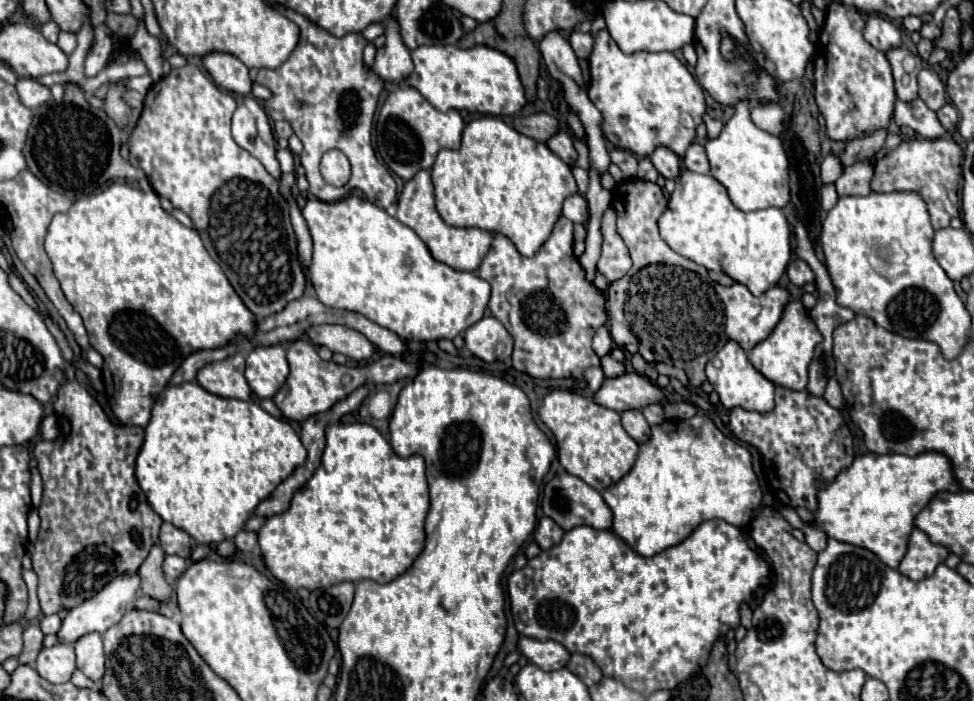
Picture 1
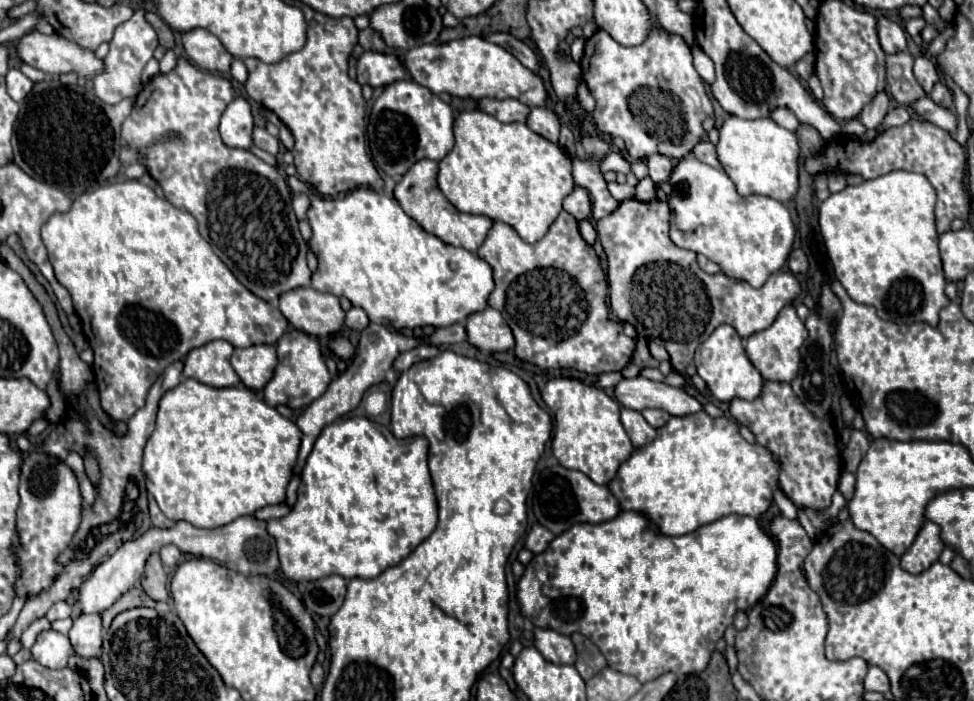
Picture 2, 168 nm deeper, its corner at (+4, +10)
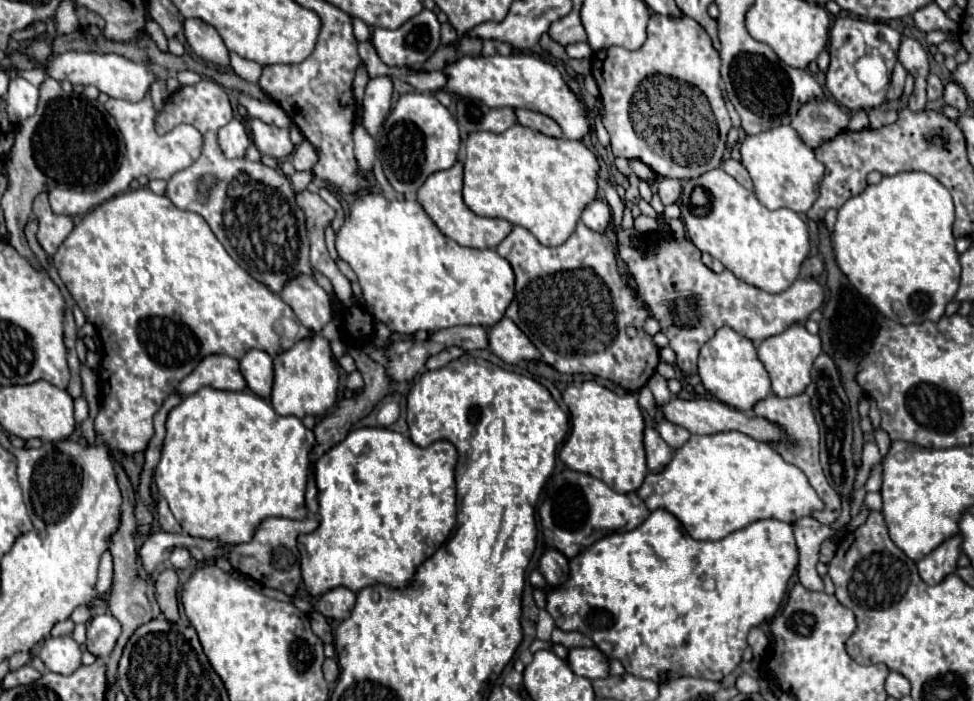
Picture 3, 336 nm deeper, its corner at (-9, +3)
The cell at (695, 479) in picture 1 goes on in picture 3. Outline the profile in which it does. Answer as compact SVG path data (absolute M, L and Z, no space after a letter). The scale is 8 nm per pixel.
M715 433L715 435L691 435L691 439L675 451L671 463L661 473L649 473L637 495L647 503L651 511L667 509L671 511L687 529L693 539L717 541L733 531L747 527L759 519L779 519L785 523L795 523L801 517L809 517L813 511L823 509L823 501L809 485L805 473L787 463L771 445L753 441L743 433Z

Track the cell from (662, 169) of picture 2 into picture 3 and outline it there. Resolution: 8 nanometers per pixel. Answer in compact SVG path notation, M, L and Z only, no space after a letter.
M661 177L661 179L659 179L657 189L659 189L657 193L659 193L663 205L677 203L677 199L679 199L679 195L681 195L681 185L679 185L679 181L673 181L673 179L667 179L667 177Z

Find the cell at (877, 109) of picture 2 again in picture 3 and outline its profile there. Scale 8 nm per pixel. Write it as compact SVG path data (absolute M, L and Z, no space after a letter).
M895 65L893 73L891 73L891 83L889 83L889 91L887 91L887 101L893 101L897 97L901 97L903 93L903 85L905 85L905 77L907 77L907 71L903 65Z

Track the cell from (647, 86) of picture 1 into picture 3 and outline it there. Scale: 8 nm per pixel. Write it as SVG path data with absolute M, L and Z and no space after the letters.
M653 13L647 25L647 41L637 51L609 47L593 53L593 77L605 103L603 125L611 135L613 155L639 159L657 175L671 179L695 179L721 165L731 117L719 87L721 59L707 31L691 17Z

